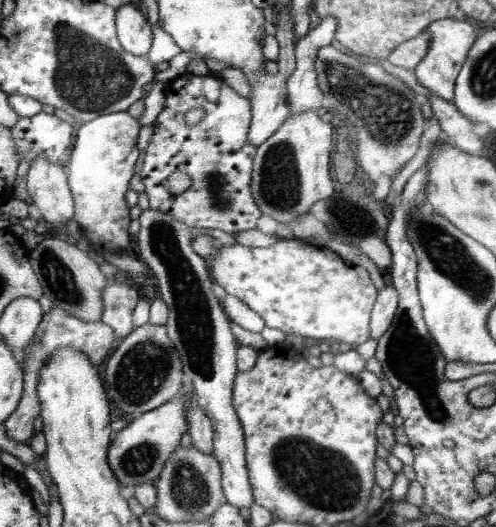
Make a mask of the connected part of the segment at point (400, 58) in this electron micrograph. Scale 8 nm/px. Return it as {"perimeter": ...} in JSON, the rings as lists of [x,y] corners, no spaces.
{"perimeter":[[[424,30],[418,36],[399,44],[387,56],[385,61],[391,62],[400,68],[414,70],[424,56],[426,56],[430,39],[430,33]]]}

